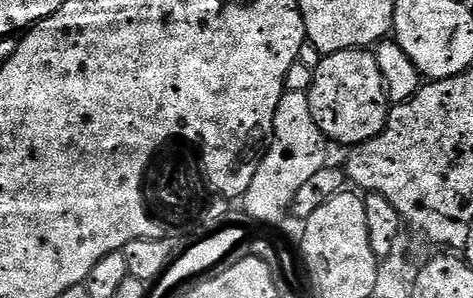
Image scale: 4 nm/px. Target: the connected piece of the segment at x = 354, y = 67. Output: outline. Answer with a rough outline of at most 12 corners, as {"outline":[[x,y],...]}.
{"outline":[[371,49],[323,55],[306,93],[329,143],[362,146],[390,103]]}

